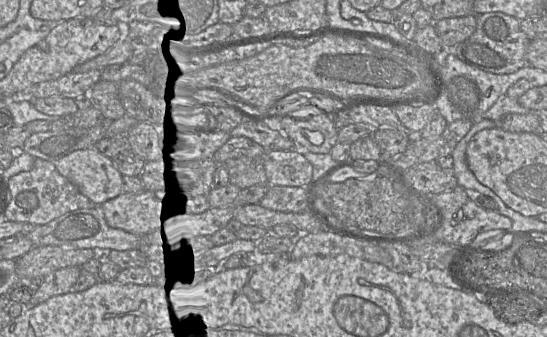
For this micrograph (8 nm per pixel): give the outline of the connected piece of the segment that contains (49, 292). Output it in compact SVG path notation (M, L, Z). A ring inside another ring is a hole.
M77 266L58 269L42 279L42 283L33 295L28 307L37 306L48 299L71 292L77 282L82 268Z

